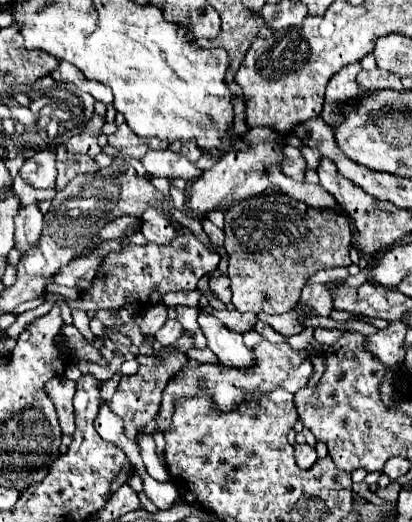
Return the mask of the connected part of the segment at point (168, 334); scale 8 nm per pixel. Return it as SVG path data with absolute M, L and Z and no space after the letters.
M168 320L156 334L156 340L162 344L162 346L172 346L178 338L182 338L184 334L184 328L178 320Z

